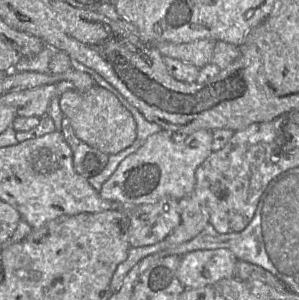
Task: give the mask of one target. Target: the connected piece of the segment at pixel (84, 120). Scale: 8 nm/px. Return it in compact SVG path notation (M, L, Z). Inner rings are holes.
M97 84L86 91L68 90L59 97L59 101L75 135L101 152L108 155L119 153L131 146L137 137L137 124L131 112L113 93Z

